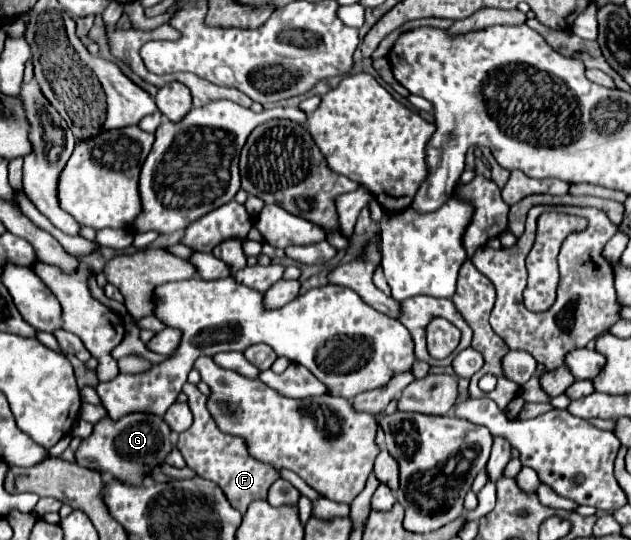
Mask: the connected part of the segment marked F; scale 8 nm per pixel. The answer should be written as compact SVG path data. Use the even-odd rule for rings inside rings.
M187 381L183 385L183 393L187 395L187 403L193 413L193 425L179 435L177 449L181 451L187 467L193 469L197 475L215 481L223 489L231 507L241 513L245 513L253 501L267 499L267 491L273 485L273 481L279 479L279 475L275 475L275 471L271 471L271 467L267 467L265 463L251 459L251 455L247 455L247 449L243 447L243 439L221 433L215 427L215 421L211 419L205 407L207 397L203 397L203 393L193 383Z

